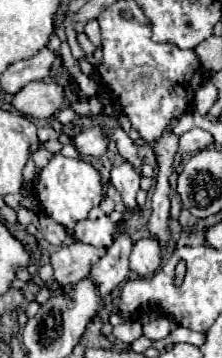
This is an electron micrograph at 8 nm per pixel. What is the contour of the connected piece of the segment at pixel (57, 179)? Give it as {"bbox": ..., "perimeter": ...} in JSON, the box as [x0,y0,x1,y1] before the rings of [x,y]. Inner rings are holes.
{"bbox":[35,154,103,230],"perimeter":[[[55,154],[51,158],[51,162],[47,164],[47,168],[39,172],[35,190],[37,190],[39,202],[41,202],[43,210],[47,212],[47,216],[51,216],[57,224],[65,226],[67,230],[73,230],[79,220],[87,218],[89,210],[95,208],[103,196],[99,172],[91,164],[83,162],[81,158],[73,160],[73,158],[61,156],[61,154]]]}

